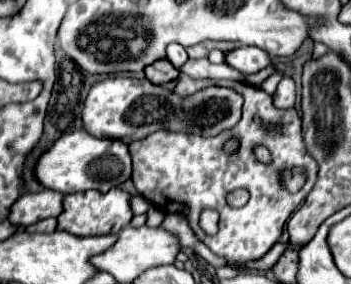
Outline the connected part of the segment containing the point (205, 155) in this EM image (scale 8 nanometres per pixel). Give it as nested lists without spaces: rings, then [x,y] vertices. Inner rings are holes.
[[[224,82],[224,86],[236,90],[244,96],[242,120],[234,130],[226,130],[214,138],[198,138],[192,134],[174,134],[174,132],[154,132],[142,140],[130,144],[132,154],[132,182],[144,200],[156,206],[162,212],[178,212],[184,214],[196,232],[196,236],[218,256],[228,260],[246,262],[262,258],[282,236],[284,224],[294,214],[294,210],[304,202],[306,194],[312,190],[318,174],[318,164],[306,154],[300,116],[294,108],[278,110],[272,104],[272,96],[268,96],[262,88],[246,84],[246,82]],[[260,116],[264,122],[282,122],[280,134],[270,134],[262,126],[254,122]],[[228,140],[238,142],[238,150],[226,152],[224,144]],[[262,144],[270,150],[272,162],[262,164],[254,156],[254,148]],[[292,168],[306,170],[306,184],[296,194],[286,194],[282,186],[282,174]],[[246,188],[250,192],[250,200],[242,208],[230,208],[226,196],[232,190]],[[202,210],[216,210],[220,214],[218,232],[214,236],[206,234],[200,228],[200,212]]]

